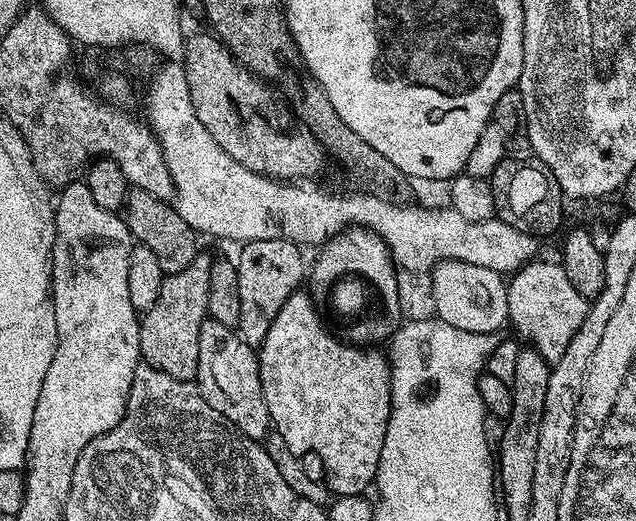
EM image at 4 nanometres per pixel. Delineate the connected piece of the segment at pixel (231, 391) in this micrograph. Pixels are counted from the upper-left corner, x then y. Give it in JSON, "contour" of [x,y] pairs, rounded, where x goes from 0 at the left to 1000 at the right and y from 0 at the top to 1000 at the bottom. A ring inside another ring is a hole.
{"contour":[[[325,608],[324,616],[314,622],[314,683],[311,685],[311,724],[308,739],[321,770],[360,816],[366,818],[376,833],[387,841],[401,845],[417,843],[426,831],[428,812],[421,775],[415,768],[415,745],[409,737],[409,706],[406,704],[406,681],[401,666],[392,664],[376,645],[373,631],[365,626],[354,626],[340,614]]]}

